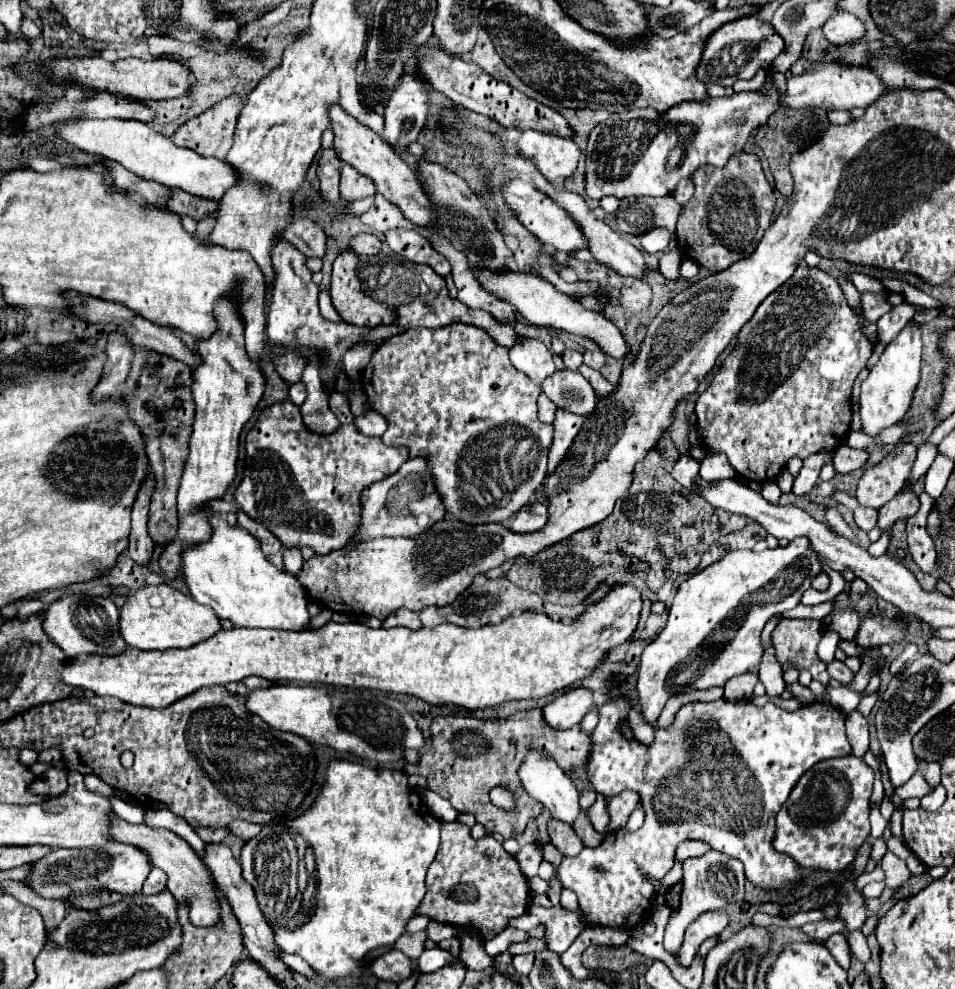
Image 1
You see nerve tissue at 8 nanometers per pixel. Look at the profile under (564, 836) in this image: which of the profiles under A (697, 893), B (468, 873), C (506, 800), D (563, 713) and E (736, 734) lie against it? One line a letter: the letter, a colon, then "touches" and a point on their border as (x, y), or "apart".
A: apart
B: apart
C: apart
D: apart
E: touches (576, 855)

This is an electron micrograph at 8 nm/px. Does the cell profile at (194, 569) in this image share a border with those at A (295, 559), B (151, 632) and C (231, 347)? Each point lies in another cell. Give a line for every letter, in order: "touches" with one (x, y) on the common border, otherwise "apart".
A: touches (289, 573)
B: touches (205, 604)
C: touches (195, 542)

